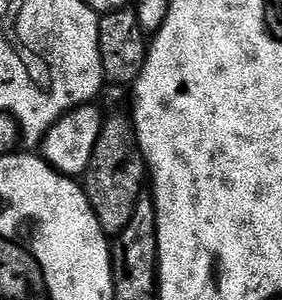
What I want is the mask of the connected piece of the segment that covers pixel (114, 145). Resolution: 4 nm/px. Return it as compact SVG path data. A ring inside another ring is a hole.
M114 115L111 119L109 116L102 124L84 176L86 196L107 236L116 237L128 221L132 221L132 213L136 213L136 205L144 195L142 183L144 187L147 179L148 168L142 150L138 148L138 135L131 116Z

